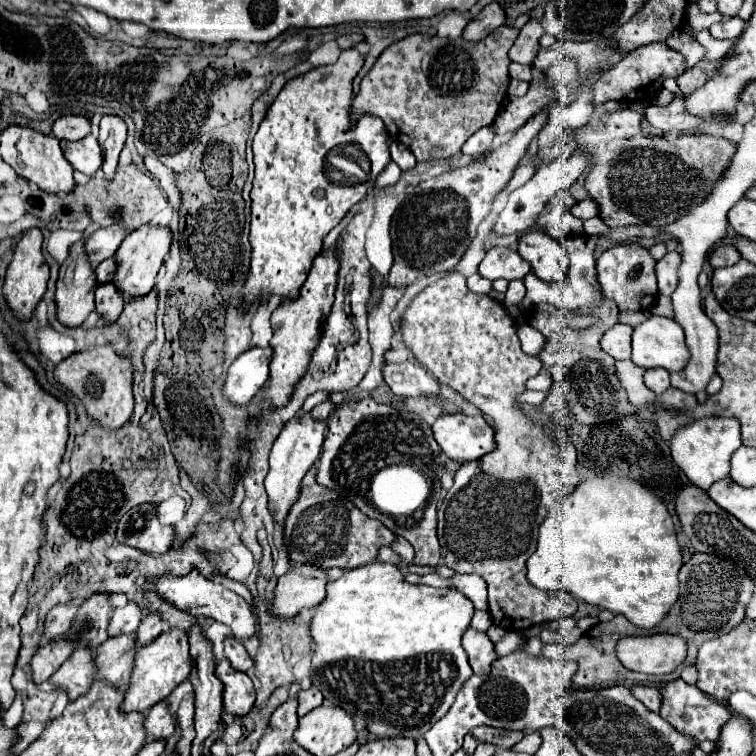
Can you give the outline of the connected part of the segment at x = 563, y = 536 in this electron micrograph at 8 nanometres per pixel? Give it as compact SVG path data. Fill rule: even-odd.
M600 475L580 483L570 497L548 511L546 521L540 525L538 547L528 559L528 581L544 591L564 589L586 603L622 613L640 629L654 629L676 603L680 567L682 553L666 505L632 479Z

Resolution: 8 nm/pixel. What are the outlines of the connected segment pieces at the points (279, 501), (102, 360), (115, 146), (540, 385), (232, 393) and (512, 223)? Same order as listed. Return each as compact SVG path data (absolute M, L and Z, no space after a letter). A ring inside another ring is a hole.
M310 415L302 417L302 419L292 419L288 421L288 425L282 429L280 437L276 439L272 451L270 451L270 471L264 479L268 497L272 501L272 505L276 507L276 517L280 527L284 525L284 519L288 515L288 509L292 507L292 503L298 499L300 495L300 483L302 477L308 473L308 469L314 465L314 461L320 457L322 451L322 441L324 441L324 423L316 423Z
M96 345L82 353L66 357L62 363L56 365L54 379L80 399L86 415L94 419L102 429L118 429L132 415L132 367L128 359L122 359L114 353L112 345Z
M104 115L100 123L100 137L98 143L102 147L102 171L106 179L112 179L118 167L118 155L124 147L126 141L126 123L120 117L114 115Z
M540 371L536 377L532 377L532 379L528 379L526 381L526 389L538 389L538 391L548 391L550 389L550 379L552 377L548 377L548 373L546 371Z
M248 349L242 353L228 369L226 381L222 385L222 395L232 405L246 405L266 383L268 365L272 359L272 349Z
M578 151L578 155L572 155L566 163L550 163L550 165L540 167L540 169L534 173L534 177L532 177L526 185L518 187L516 191L510 193L508 203L506 203L504 211L500 213L500 217L498 217L498 223L496 223L494 231L500 233L500 235L510 235L510 233L518 233L518 231L528 231L528 229L534 225L534 221L538 219L538 215L540 215L540 211L544 209L544 205L546 205L554 195L558 195L560 191L564 191L566 187L570 187L570 185L582 175L582 171L584 171L586 167L588 167L588 157L584 157L580 151Z

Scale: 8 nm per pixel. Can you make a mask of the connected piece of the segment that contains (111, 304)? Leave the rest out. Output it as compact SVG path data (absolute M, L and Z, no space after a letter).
M104 283L96 289L96 311L106 323L114 323L124 309L124 297L112 283Z

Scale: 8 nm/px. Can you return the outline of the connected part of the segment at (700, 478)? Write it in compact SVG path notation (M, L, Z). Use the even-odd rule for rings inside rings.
M706 417L698 419L692 425L680 429L670 441L674 463L686 473L692 485L708 491L712 483L724 479L730 473L730 457L742 445L740 441L740 423L738 419Z

